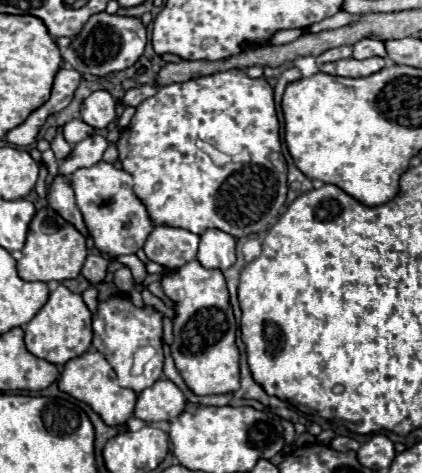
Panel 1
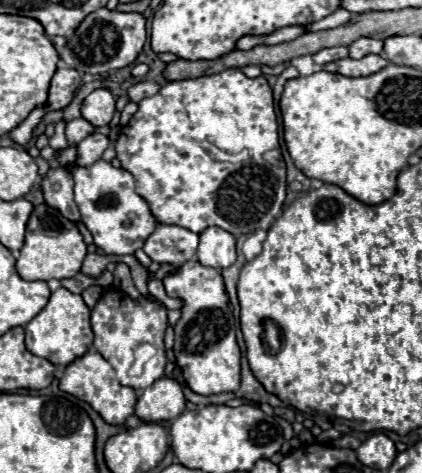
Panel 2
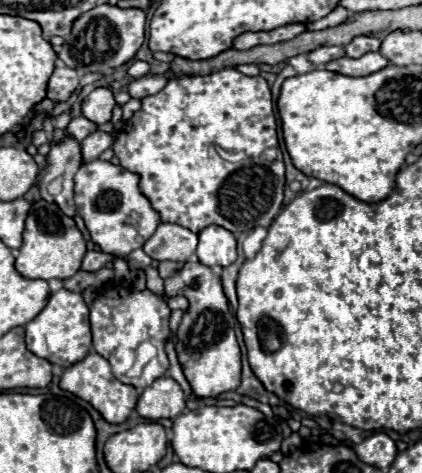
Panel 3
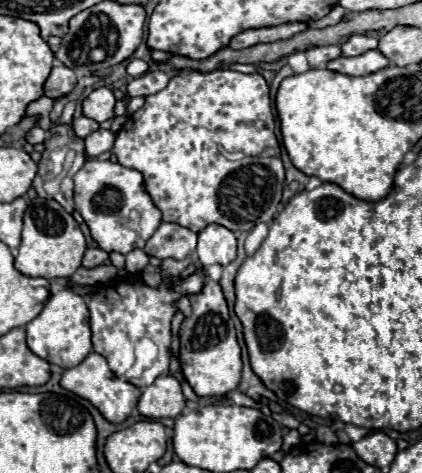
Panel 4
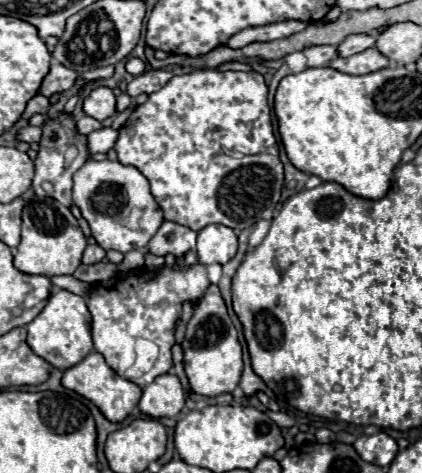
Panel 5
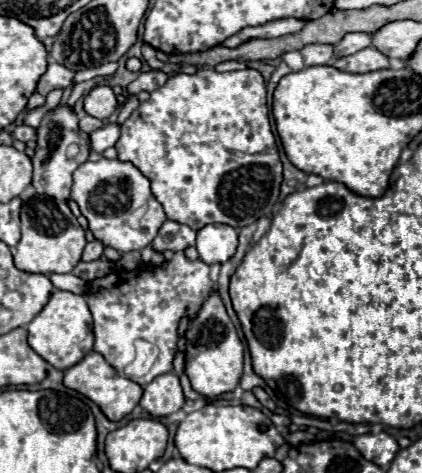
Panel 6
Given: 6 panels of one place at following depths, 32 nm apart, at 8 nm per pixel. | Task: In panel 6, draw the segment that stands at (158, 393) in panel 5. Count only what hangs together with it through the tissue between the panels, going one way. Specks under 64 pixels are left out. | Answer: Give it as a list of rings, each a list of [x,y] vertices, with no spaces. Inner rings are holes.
[[[174,372],[162,374],[144,386],[144,396],[140,400],[142,408],[154,418],[178,412],[184,406],[184,394],[180,380]]]

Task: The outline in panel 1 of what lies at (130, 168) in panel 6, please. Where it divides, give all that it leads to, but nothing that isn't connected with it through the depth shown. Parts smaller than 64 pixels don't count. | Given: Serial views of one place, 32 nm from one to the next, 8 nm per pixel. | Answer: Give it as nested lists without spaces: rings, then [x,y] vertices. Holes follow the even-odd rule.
[[[100,160],[90,168],[78,168],[70,176],[70,182],[76,194],[76,206],[80,208],[84,216],[84,224],[94,238],[94,246],[102,254],[108,254],[108,256],[134,254],[144,246],[154,224],[148,216],[146,206],[134,194],[132,176],[128,172]]]

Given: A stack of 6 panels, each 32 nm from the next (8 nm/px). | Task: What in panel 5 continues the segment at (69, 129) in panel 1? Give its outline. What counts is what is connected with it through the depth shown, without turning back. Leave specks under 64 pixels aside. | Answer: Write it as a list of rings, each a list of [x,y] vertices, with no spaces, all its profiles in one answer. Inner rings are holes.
[[[82,116],[82,118],[76,122],[76,126],[78,126],[78,132],[80,132],[80,134],[90,134],[90,132],[102,128],[102,122],[98,122],[96,118],[90,118],[90,116]]]

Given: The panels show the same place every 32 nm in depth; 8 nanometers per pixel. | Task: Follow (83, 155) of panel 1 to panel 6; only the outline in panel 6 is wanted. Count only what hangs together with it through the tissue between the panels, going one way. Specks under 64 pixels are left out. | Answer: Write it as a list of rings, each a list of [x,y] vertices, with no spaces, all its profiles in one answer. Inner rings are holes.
[[[106,124],[102,128],[98,128],[96,132],[90,134],[90,142],[92,142],[92,150],[94,152],[104,152],[106,148],[114,146],[116,140],[120,138],[120,124]]]

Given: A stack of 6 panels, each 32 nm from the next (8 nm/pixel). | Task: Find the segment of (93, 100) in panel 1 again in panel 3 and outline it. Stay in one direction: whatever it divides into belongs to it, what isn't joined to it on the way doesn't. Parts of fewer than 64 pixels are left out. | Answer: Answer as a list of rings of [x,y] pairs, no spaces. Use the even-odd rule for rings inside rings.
[[[96,88],[84,98],[82,114],[96,124],[104,124],[104,122],[110,122],[114,106],[116,106],[114,94],[108,88]]]

